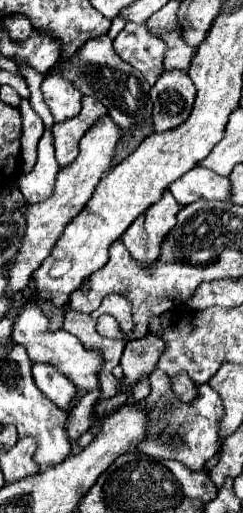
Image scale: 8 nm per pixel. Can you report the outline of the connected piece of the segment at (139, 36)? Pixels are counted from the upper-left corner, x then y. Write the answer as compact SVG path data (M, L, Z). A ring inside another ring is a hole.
M128 23L114 39L114 51L126 63L138 69L150 85L156 83L158 75L162 73L162 59L164 59L166 43L150 35L146 25Z

